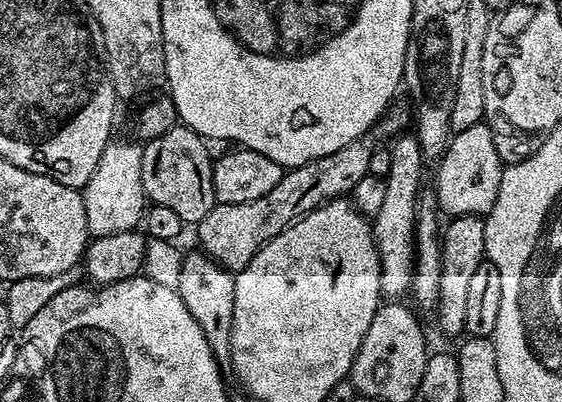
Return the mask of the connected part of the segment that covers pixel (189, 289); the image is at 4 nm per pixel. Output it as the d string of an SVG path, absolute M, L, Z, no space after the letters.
M202 250L187 252L183 257L181 278L178 293L181 302L189 309L189 314L197 318L197 326L205 333L213 354L220 365L227 366L231 362L231 339L233 338L233 290L236 273L222 268L214 258Z

